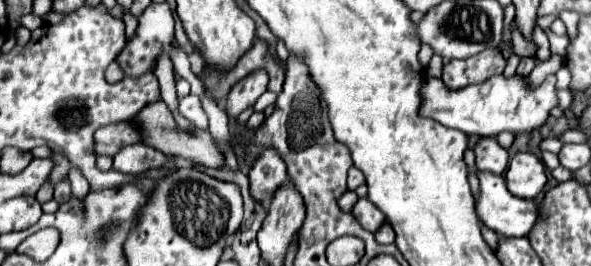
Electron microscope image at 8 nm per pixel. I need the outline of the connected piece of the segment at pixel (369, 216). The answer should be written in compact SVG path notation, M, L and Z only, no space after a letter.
M360 198L358 204L354 204L354 212L352 214L370 232L376 232L380 228L380 224L384 222L384 214L368 198Z

